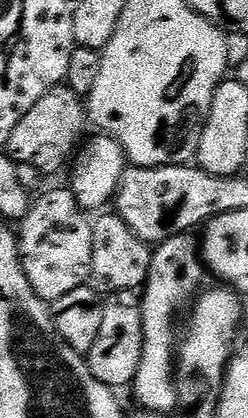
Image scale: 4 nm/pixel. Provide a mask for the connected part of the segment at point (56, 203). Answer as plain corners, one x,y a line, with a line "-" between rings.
68,187
44,192
30,203
29,213
19,221
19,247
31,290
40,300
52,302
90,283
93,220

